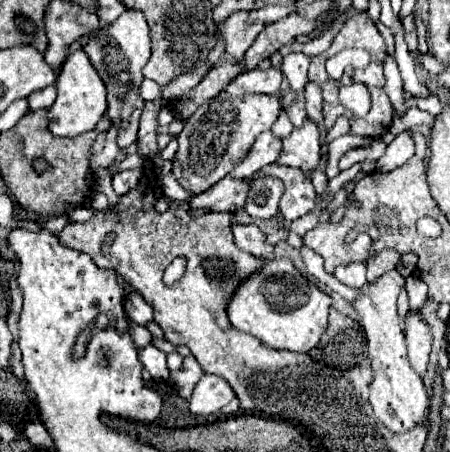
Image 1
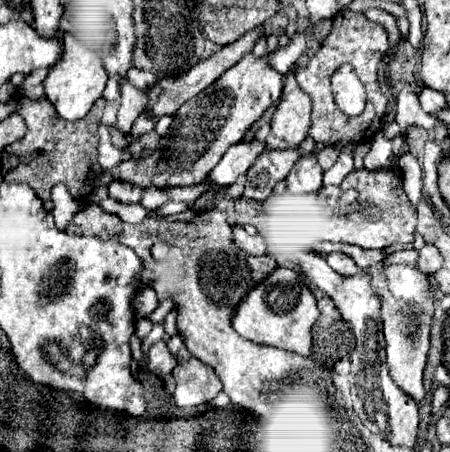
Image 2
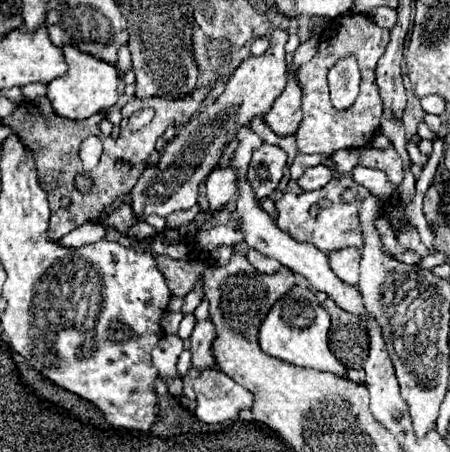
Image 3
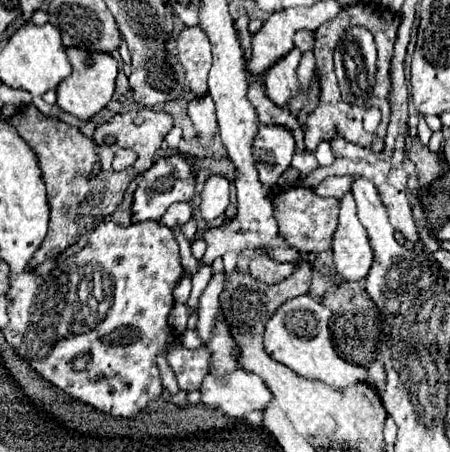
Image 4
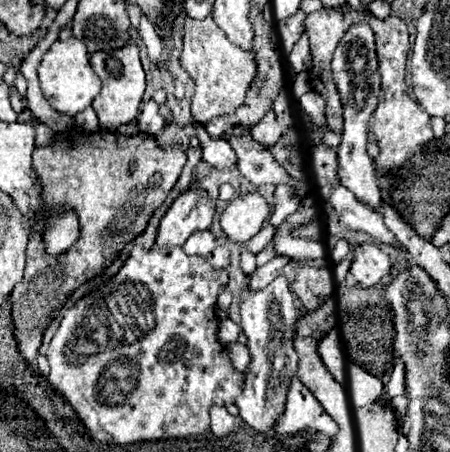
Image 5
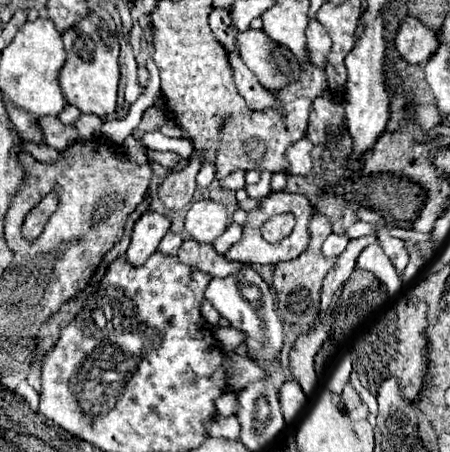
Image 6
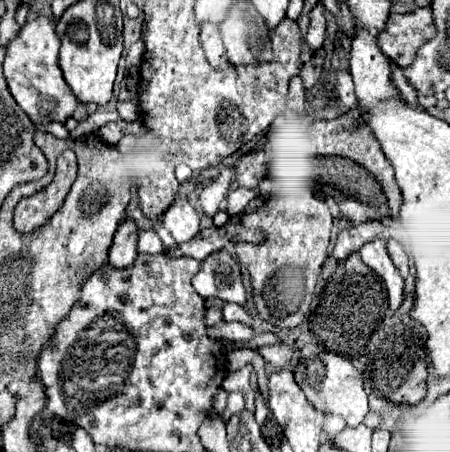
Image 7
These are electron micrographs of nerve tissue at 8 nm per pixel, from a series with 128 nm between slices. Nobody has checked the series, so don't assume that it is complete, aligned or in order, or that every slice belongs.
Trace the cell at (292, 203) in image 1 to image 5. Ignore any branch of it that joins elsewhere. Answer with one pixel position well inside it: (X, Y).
(355, 216)

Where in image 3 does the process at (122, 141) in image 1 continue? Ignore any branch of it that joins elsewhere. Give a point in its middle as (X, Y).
(89, 20)

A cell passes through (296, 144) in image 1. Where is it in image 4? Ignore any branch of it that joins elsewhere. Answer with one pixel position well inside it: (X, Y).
(281, 84)

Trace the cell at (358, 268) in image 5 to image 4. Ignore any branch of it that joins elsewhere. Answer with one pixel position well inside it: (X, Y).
(353, 256)

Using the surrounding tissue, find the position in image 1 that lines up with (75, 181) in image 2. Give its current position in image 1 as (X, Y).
(83, 195)

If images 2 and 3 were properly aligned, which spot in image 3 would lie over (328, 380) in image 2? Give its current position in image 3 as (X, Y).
(343, 386)

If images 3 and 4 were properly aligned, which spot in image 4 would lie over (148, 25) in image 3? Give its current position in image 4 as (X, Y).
(144, 40)

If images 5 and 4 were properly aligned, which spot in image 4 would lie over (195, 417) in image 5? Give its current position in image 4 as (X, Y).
(155, 400)

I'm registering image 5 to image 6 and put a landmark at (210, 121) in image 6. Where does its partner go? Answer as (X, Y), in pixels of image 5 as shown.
(236, 120)

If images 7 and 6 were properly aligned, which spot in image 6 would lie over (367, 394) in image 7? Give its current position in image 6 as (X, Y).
(354, 378)

